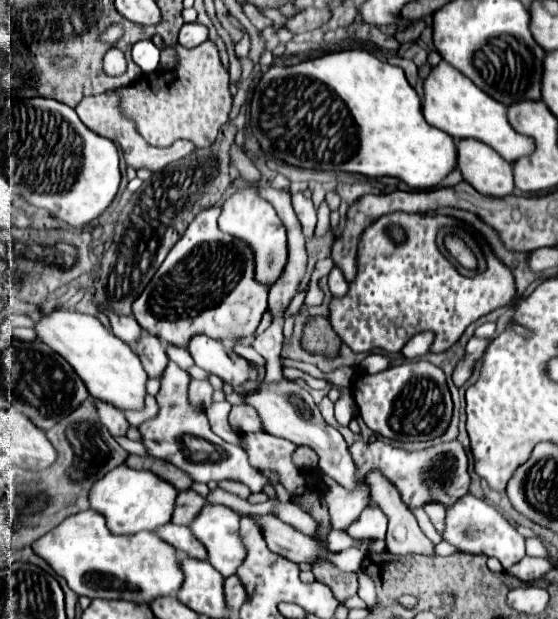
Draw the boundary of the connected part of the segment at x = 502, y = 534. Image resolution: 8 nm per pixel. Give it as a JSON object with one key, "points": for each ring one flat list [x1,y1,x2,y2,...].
{"points":[[469,494,465,498,459,498,459,502,445,506,445,530,439,532,439,536,443,542,455,546,461,552,495,556,503,568,511,568,525,556,525,540,521,534,517,534,515,526,509,524,497,508]]}

